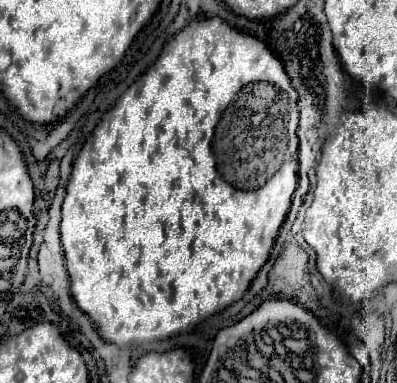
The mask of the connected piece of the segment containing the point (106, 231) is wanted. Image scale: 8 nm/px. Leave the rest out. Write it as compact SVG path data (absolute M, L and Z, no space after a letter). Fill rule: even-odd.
M204 18L204 20L190 22L182 32L178 32L164 46L158 62L152 68L148 68L120 96L120 100L112 106L112 110L108 110L102 116L100 124L96 126L92 136L86 140L82 152L78 152L78 156L74 160L72 176L66 186L66 198L62 204L60 236L62 236L62 250L64 250L64 258L66 258L66 268L70 274L72 298L78 304L78 308L92 318L92 322L96 324L96 328L104 340L118 344L118 346L166 340L174 334L184 334L184 332L194 330L202 320L222 312L232 302L236 302L244 296L250 282L256 278L260 268L266 264L270 250L274 246L276 234L278 234L278 230L290 210L292 194L294 194L296 182L298 182L296 128L298 128L298 94L296 94L288 74L284 72L284 66L280 66L280 60L258 38L230 28L222 18Z

